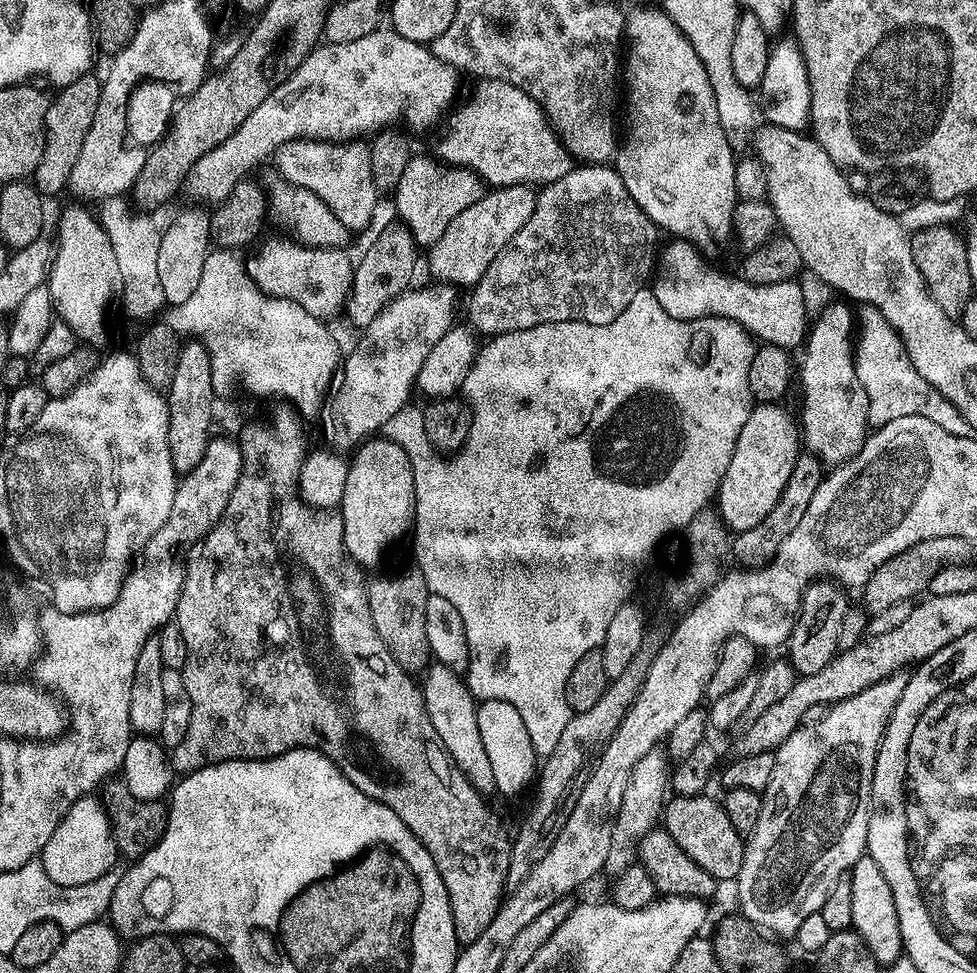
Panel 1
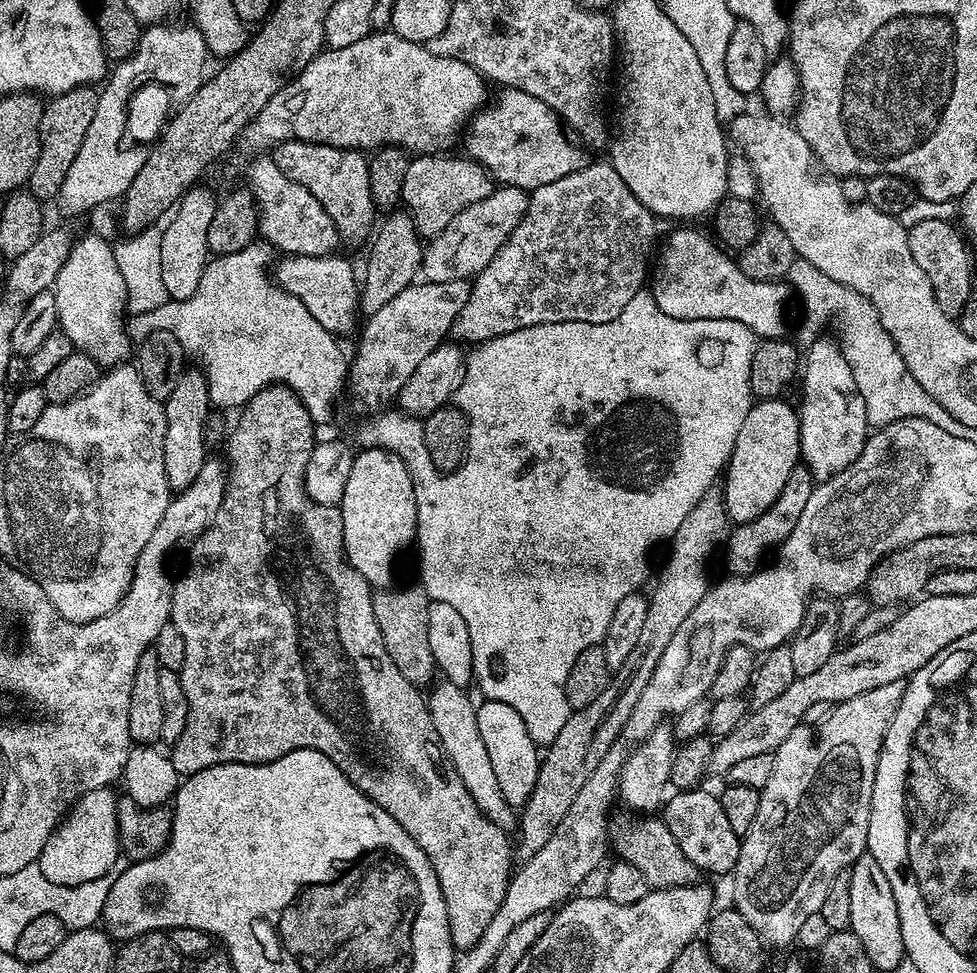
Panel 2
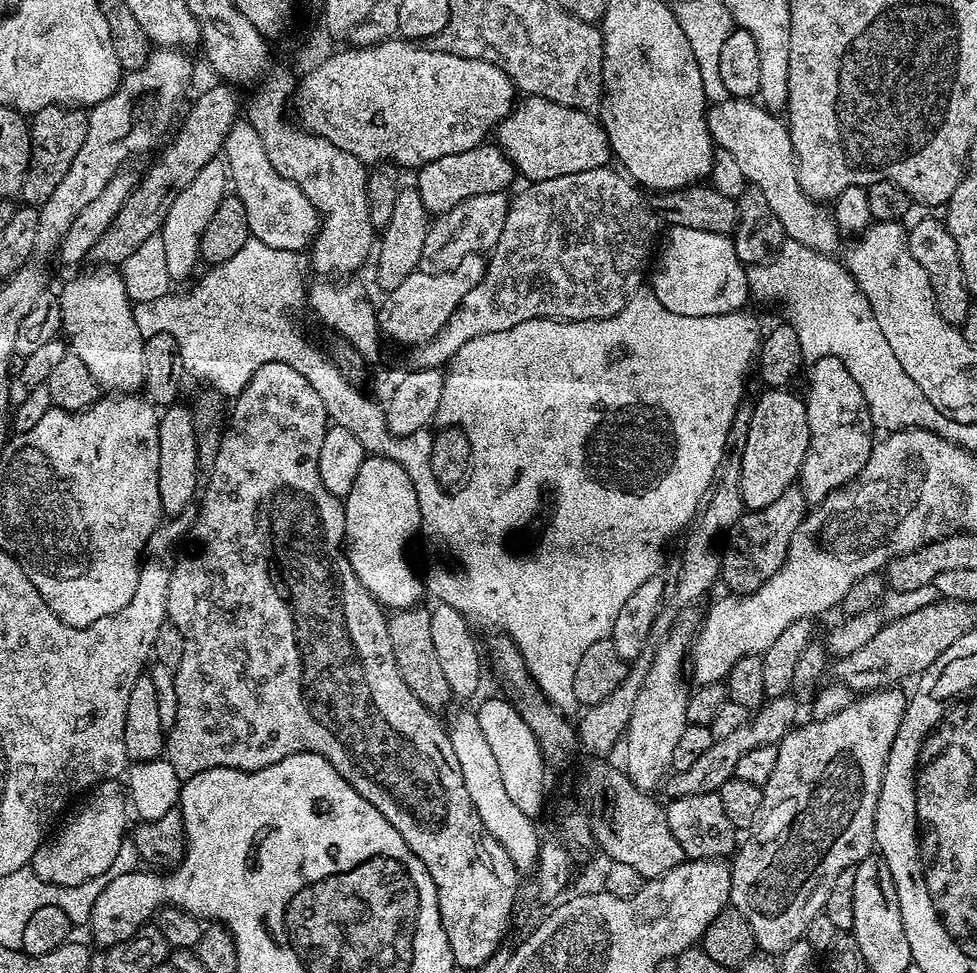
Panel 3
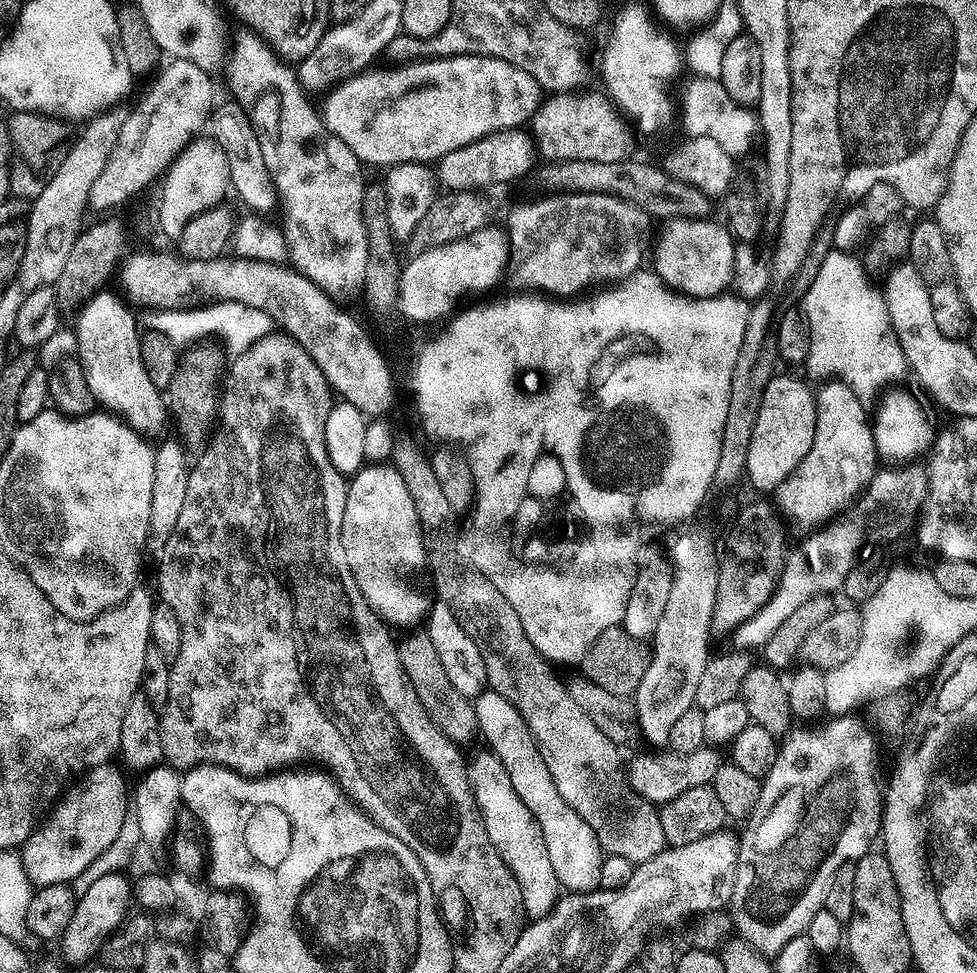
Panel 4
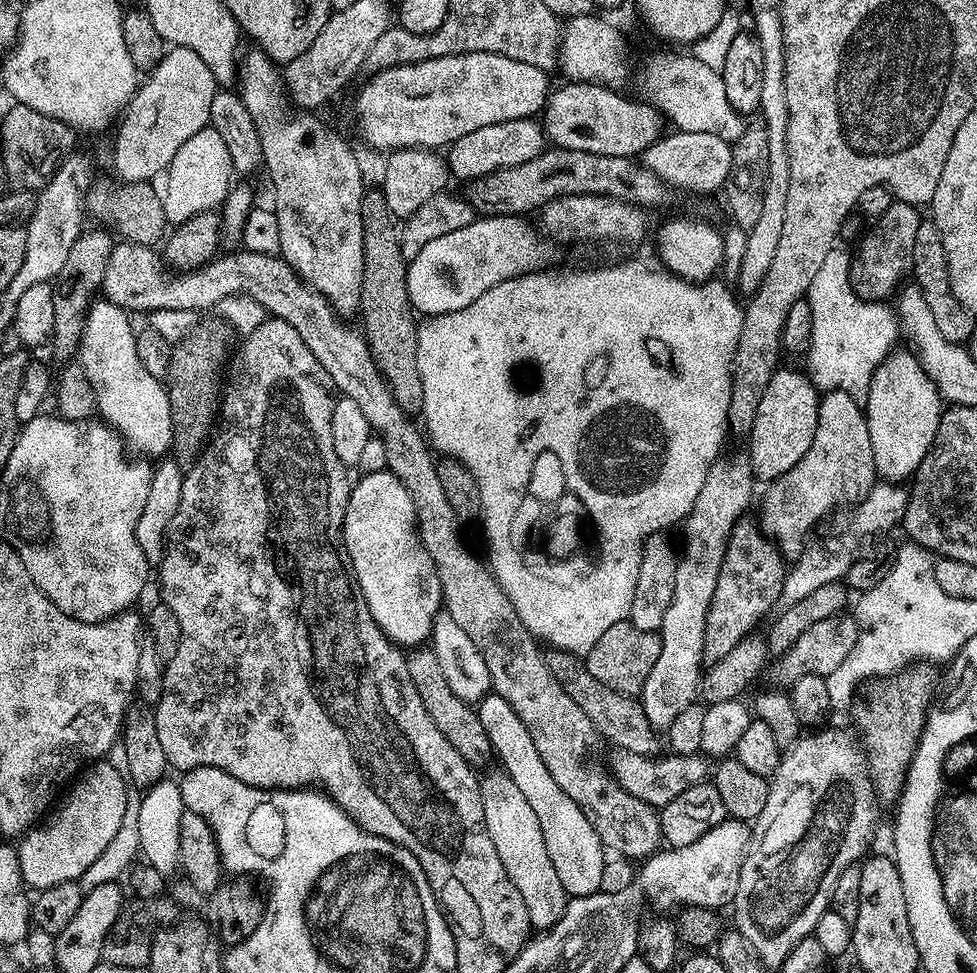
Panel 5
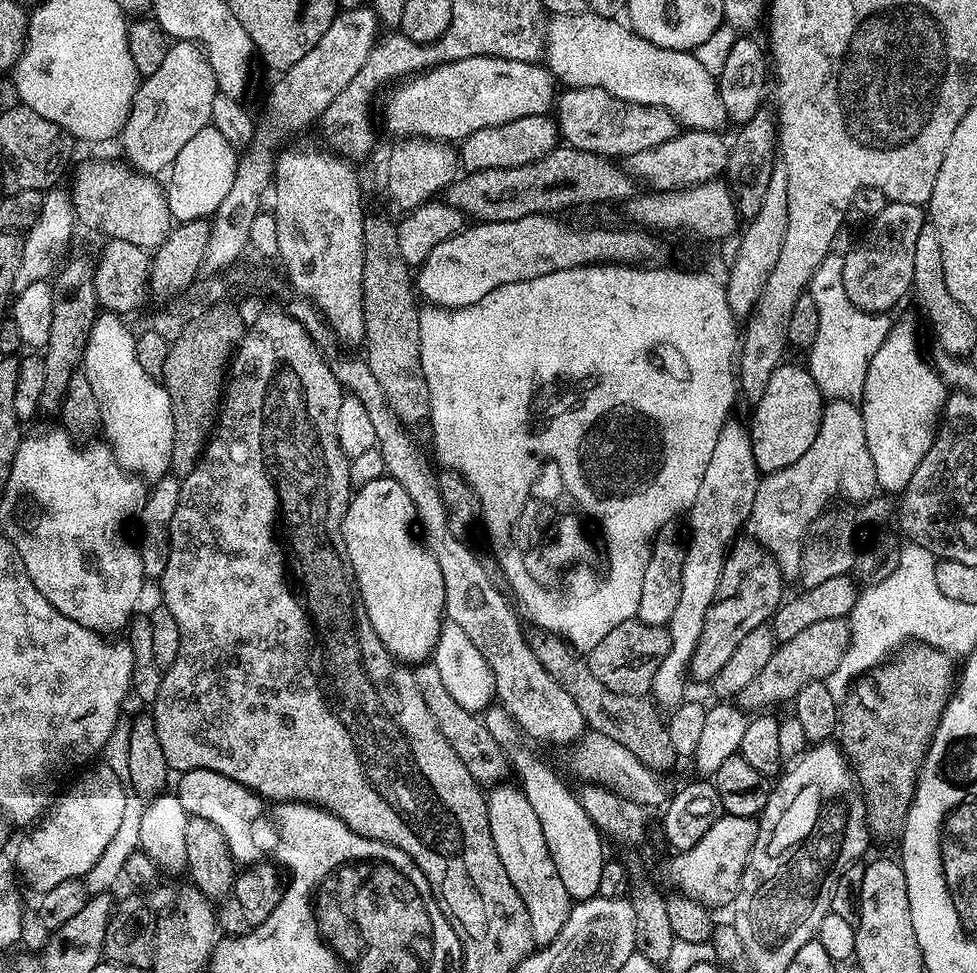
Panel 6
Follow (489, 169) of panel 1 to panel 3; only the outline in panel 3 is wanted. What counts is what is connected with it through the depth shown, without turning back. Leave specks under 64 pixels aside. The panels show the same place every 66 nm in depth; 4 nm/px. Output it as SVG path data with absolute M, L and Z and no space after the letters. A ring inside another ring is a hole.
M525 95L495 129L495 143L508 155L513 168L528 182L578 174L605 167L613 159L603 123L592 112L583 112L546 98Z

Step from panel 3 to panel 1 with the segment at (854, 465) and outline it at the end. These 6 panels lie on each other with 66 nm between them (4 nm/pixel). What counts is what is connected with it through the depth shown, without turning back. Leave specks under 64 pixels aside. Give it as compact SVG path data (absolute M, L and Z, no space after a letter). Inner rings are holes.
M828 302L819 309L820 317L811 321L802 348L804 361L798 364L798 384L804 387L802 440L807 451L828 466L839 466L854 458L870 435L866 390L862 390L856 373L854 312L844 304Z

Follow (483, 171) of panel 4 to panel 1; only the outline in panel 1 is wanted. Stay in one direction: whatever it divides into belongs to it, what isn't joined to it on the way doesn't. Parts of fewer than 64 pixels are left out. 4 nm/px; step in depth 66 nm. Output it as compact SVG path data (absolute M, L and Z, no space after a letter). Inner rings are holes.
M420 154L413 155L402 178L398 178L398 186L394 190L399 223L412 236L413 243L424 250L435 246L454 218L458 218L486 193L485 185L475 173L463 168L438 167L440 166L433 159L426 160Z

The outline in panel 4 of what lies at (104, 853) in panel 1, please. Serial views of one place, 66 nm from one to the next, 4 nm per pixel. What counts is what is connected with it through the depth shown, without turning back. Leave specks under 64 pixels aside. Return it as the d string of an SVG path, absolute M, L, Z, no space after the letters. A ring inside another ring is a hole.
M109 762L84 773L82 779L73 783L56 801L43 823L22 846L19 858L33 885L45 888L51 884L73 882L85 875L91 864L117 838L123 820L130 813L130 784L124 781L125 773L114 765Z

